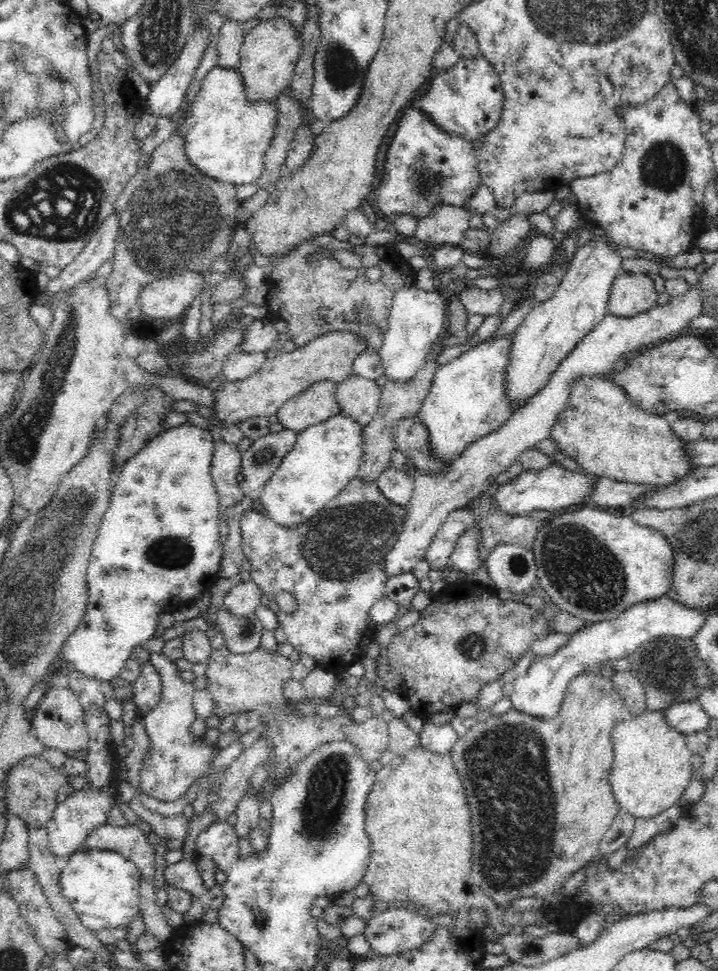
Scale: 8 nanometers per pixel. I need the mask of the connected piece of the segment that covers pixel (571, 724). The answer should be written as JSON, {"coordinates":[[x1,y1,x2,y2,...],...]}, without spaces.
{"coordinates":[[583,671,576,679,570,682,566,697,556,718,541,720,536,716,529,716,524,712,515,710,512,706,505,714,490,715,486,720,470,722,466,736,458,739,456,744,454,744,450,755,462,779,464,791,468,794,468,804,470,804,470,810,472,810,474,848,472,849,471,878,476,886,480,887,482,892,496,904,508,908,511,900,522,896,535,896,543,898,544,902,541,905,546,907,546,909,555,908,557,904,564,901,565,896,562,893,559,894,559,890,562,882,566,880,566,876,574,874,574,872,590,863,599,851,600,841,619,811,618,802,614,800,614,794,610,787,610,768,612,768,612,760,614,760,614,749,612,749,613,731,617,723,623,720,624,706,626,706,626,703,618,695,618,692,615,692,613,682,607,680,601,674,601,671]]}

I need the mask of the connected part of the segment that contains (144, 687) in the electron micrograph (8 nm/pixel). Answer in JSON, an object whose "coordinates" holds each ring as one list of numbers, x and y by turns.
{"coordinates":[[147,663,141,668,140,675,133,688,135,693,133,702,138,707,138,712,142,714,142,718,144,718,151,711,154,711,154,708,159,704,162,692,162,679,154,671,154,667]]}

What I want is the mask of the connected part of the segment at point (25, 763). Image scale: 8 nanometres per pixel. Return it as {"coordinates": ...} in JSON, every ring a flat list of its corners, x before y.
{"coordinates":[[42,755,29,756,17,761,9,768,3,784,7,791,5,800,9,812,24,820,27,827,46,827,58,806,58,791,66,782,68,776,48,763]]}

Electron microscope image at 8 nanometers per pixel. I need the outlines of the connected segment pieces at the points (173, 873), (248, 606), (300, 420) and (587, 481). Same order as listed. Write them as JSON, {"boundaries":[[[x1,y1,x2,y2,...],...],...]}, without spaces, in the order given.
{"boundaries":[[[184,858,164,868,165,883,199,897,207,892,194,858]],[[250,580,231,588,225,596,223,606,232,616,248,616,264,604,263,590]],[[332,380,312,383,277,410,278,422,282,423,285,429,298,432,328,420,341,411,336,390,337,384]],[[560,464,551,465,539,471,522,471,520,475,512,478,510,482,499,485,494,494,494,503,500,511,514,516,530,515,536,510,555,510,572,506,587,500,593,489,595,475,580,471,569,471]]]}

